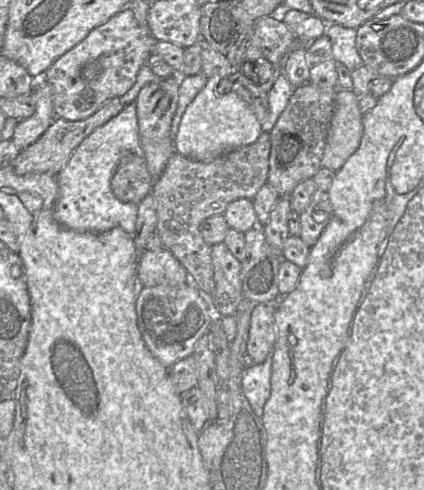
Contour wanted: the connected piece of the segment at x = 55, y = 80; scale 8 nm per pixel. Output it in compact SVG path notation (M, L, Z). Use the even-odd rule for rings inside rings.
M125 7L105 23L92 29L82 41L57 58L45 71L43 80L51 89L56 117L70 121L82 120L95 113L107 101L123 96L134 85L138 71L147 64L157 42L148 26L139 25L130 7Z

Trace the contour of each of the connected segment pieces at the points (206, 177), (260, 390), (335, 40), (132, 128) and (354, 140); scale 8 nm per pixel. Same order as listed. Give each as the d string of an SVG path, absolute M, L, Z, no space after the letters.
M261 132L254 143L212 161L197 161L175 152L161 176L154 181L151 193L158 216L156 232L163 247L183 265L191 282L207 294L215 290L214 271L211 246L204 241L199 226L206 218L223 214L232 201L254 198L267 183L270 149L270 134Z
M273 351L264 362L243 367L242 390L258 417L262 417L264 405L270 395L272 356Z
M327 24L325 35L332 45L332 59L342 63L350 72L364 66L364 62L356 47L357 30L338 24Z
M135 101L125 105L115 117L85 137L72 153L68 163L56 175L58 196L53 208L54 219L60 225L76 231L101 233L120 227L134 235L138 204L118 200L110 185L120 160L129 153L144 156Z
M337 90L321 167L339 171L358 149L363 134L359 97L352 90Z

